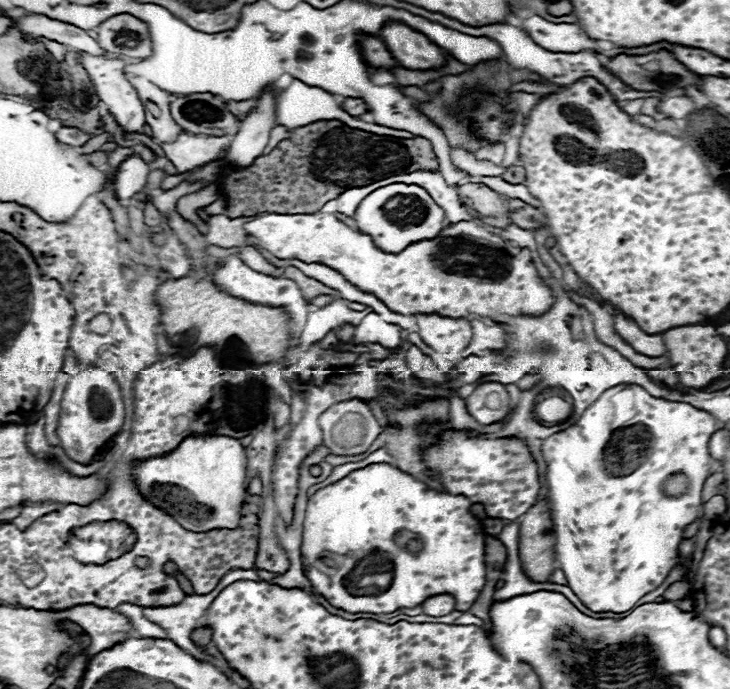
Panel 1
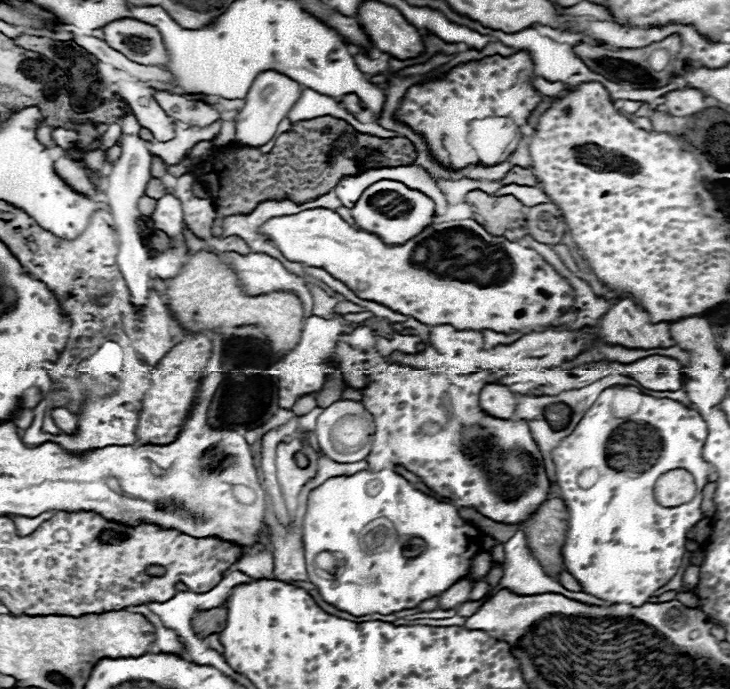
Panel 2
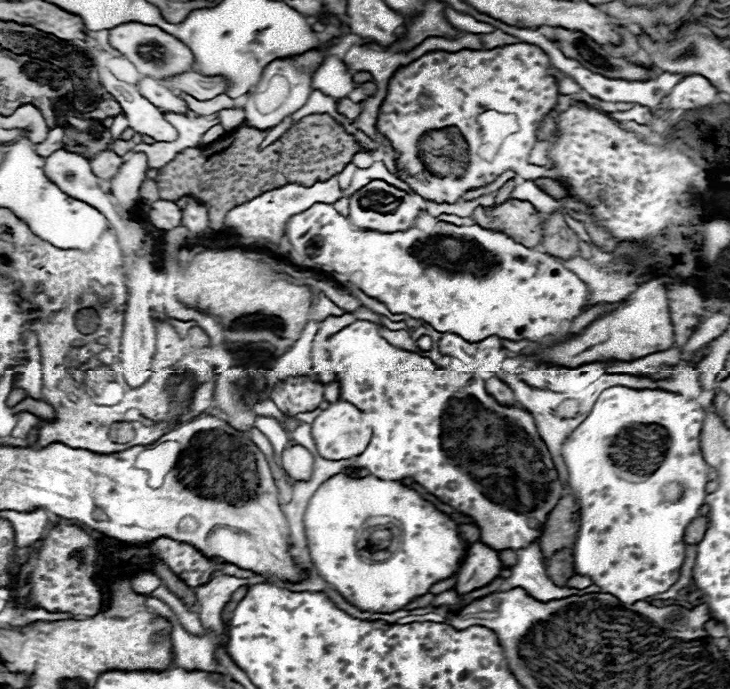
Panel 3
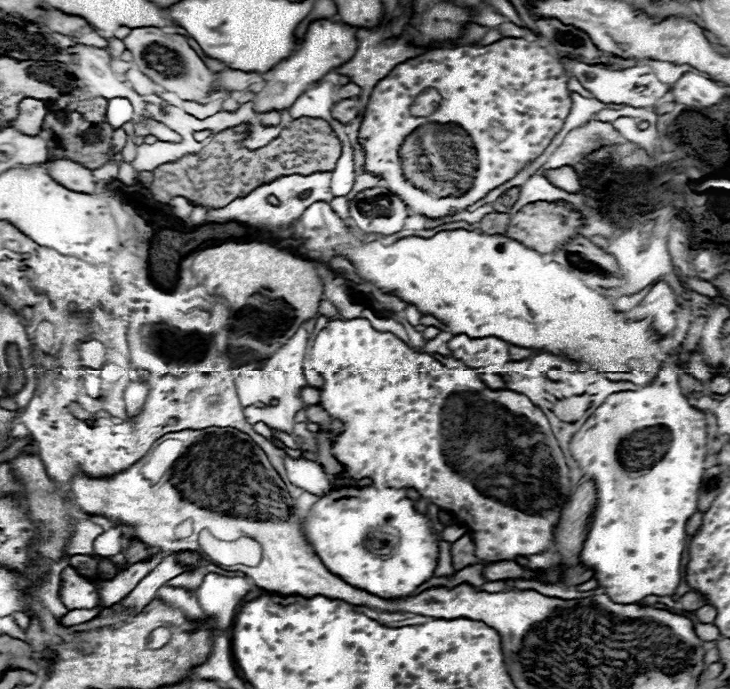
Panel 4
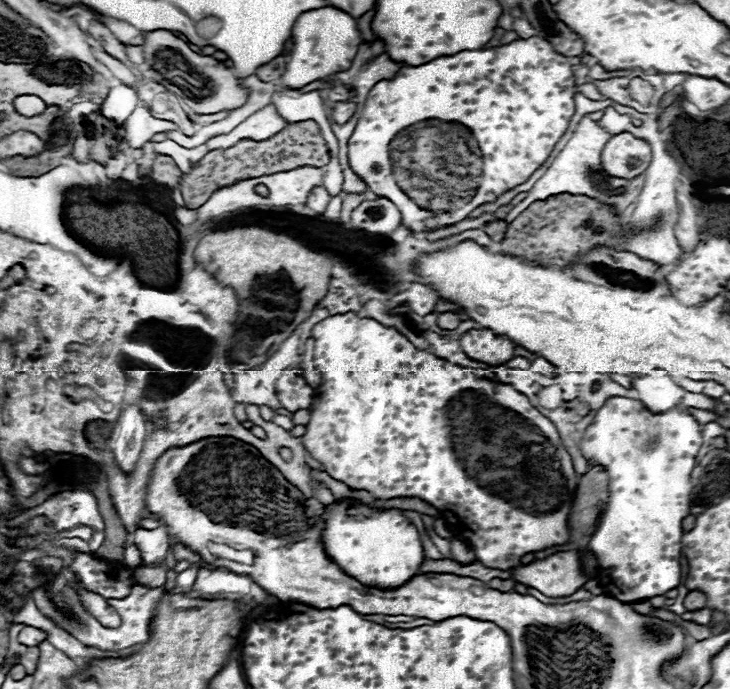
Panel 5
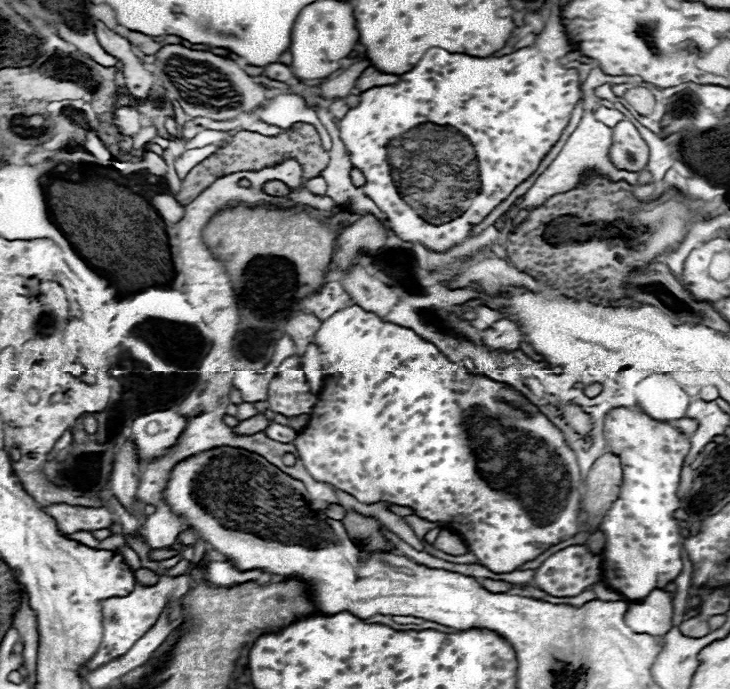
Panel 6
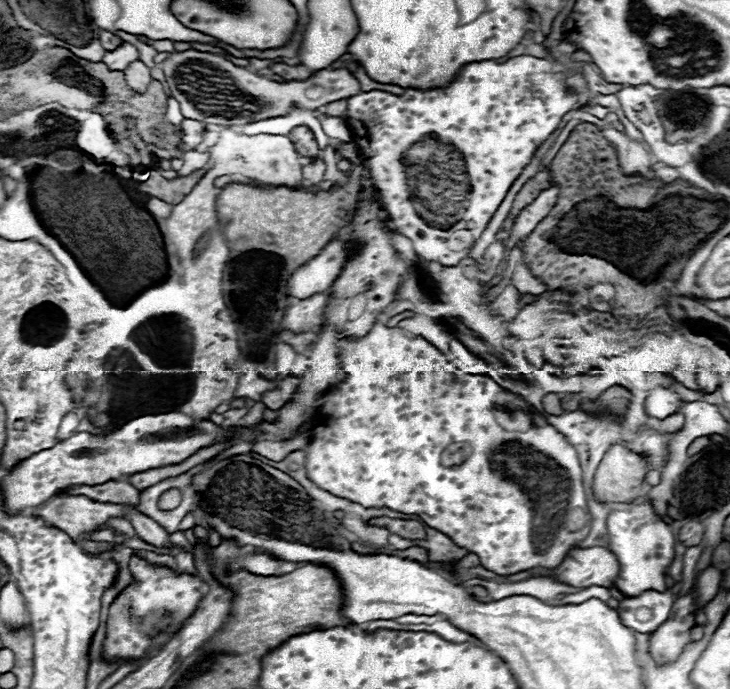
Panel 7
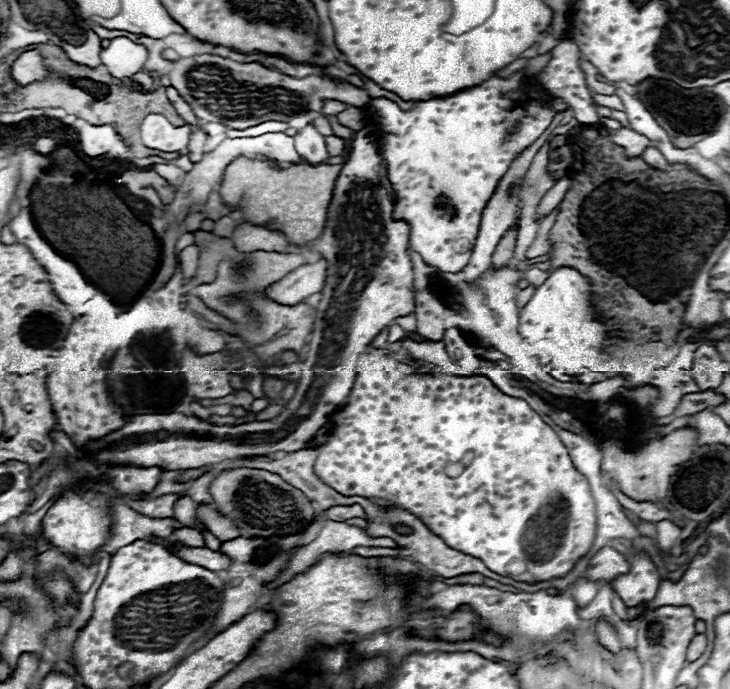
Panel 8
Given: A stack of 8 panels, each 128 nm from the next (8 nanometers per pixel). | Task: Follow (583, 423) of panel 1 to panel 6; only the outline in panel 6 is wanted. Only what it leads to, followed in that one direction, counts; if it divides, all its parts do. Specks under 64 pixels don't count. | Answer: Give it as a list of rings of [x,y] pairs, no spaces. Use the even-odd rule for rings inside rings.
[[[616,408],[612,410],[604,420],[604,436],[606,436],[606,452],[618,454],[622,460],[622,486],[620,496],[612,502],[610,510],[606,512],[600,530],[606,534],[606,548],[604,548],[604,560],[606,560],[606,574],[602,582],[622,594],[626,600],[642,600],[652,590],[664,588],[668,582],[672,582],[680,570],[682,570],[682,542],[678,522],[672,518],[674,510],[680,508],[680,500],[676,498],[676,488],[680,482],[680,470],[684,464],[684,458],[690,450],[690,440],[682,436],[676,428],[672,428],[668,422],[654,420],[646,416],[642,410],[626,410]]]

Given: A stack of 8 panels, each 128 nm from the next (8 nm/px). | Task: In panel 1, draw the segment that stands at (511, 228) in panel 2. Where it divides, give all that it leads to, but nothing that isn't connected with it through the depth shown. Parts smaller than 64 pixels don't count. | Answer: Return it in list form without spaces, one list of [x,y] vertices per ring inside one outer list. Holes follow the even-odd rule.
[[[484,184],[460,186],[460,202],[466,206],[466,210],[474,218],[480,218],[482,222],[486,222],[494,228],[502,228],[502,226],[512,224],[512,220],[508,216],[506,200],[502,200],[496,192],[492,192]]]

